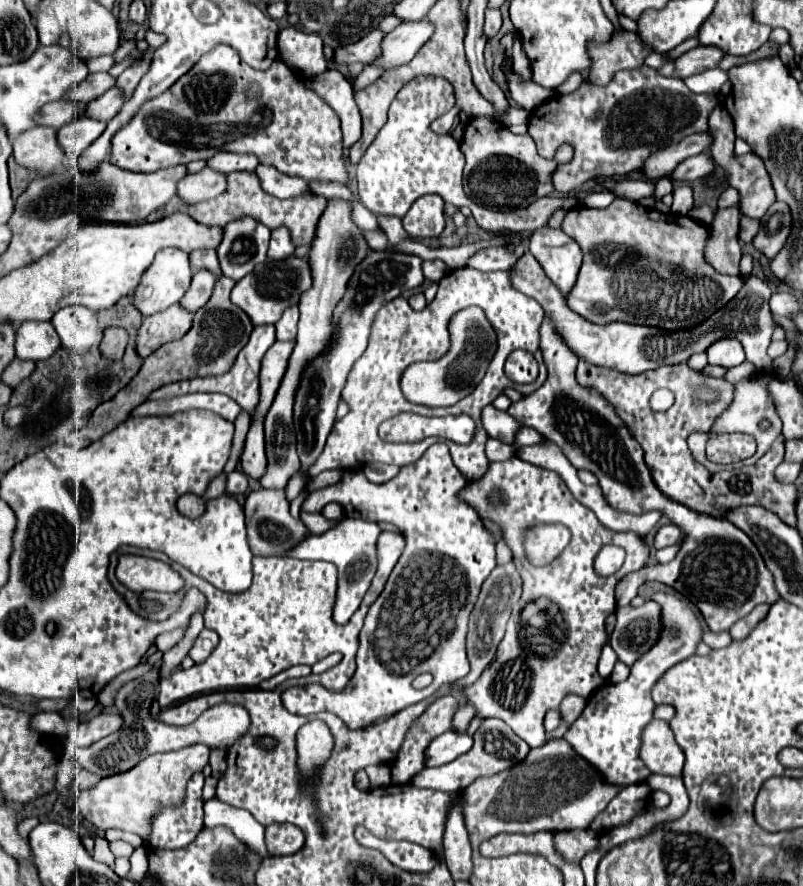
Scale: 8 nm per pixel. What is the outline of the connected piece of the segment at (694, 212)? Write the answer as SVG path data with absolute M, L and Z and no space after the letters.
M703 205L703 207L693 207L689 215L693 217L693 221L699 221L699 223L703 223L703 225L711 225L715 211L713 211L709 205Z

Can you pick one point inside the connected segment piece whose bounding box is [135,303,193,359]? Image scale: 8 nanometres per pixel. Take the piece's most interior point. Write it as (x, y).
(173, 323)

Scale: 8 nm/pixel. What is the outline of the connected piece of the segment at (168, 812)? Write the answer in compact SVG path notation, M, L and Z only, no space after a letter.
M195 773L187 785L185 803L181 807L163 809L153 819L153 829L145 845L179 849L189 845L203 829L203 773Z

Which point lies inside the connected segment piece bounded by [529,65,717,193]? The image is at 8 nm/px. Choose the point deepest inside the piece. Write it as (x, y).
(614, 128)

